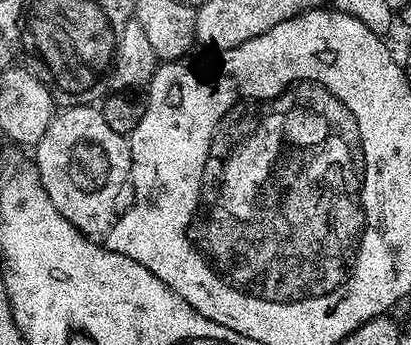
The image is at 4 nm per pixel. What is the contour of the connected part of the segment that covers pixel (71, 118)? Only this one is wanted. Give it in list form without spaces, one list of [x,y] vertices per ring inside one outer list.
[[[96,106],[58,110],[47,125],[47,133],[37,142],[35,162],[51,205],[84,235],[108,236],[117,218],[133,202],[129,140],[107,126]]]

